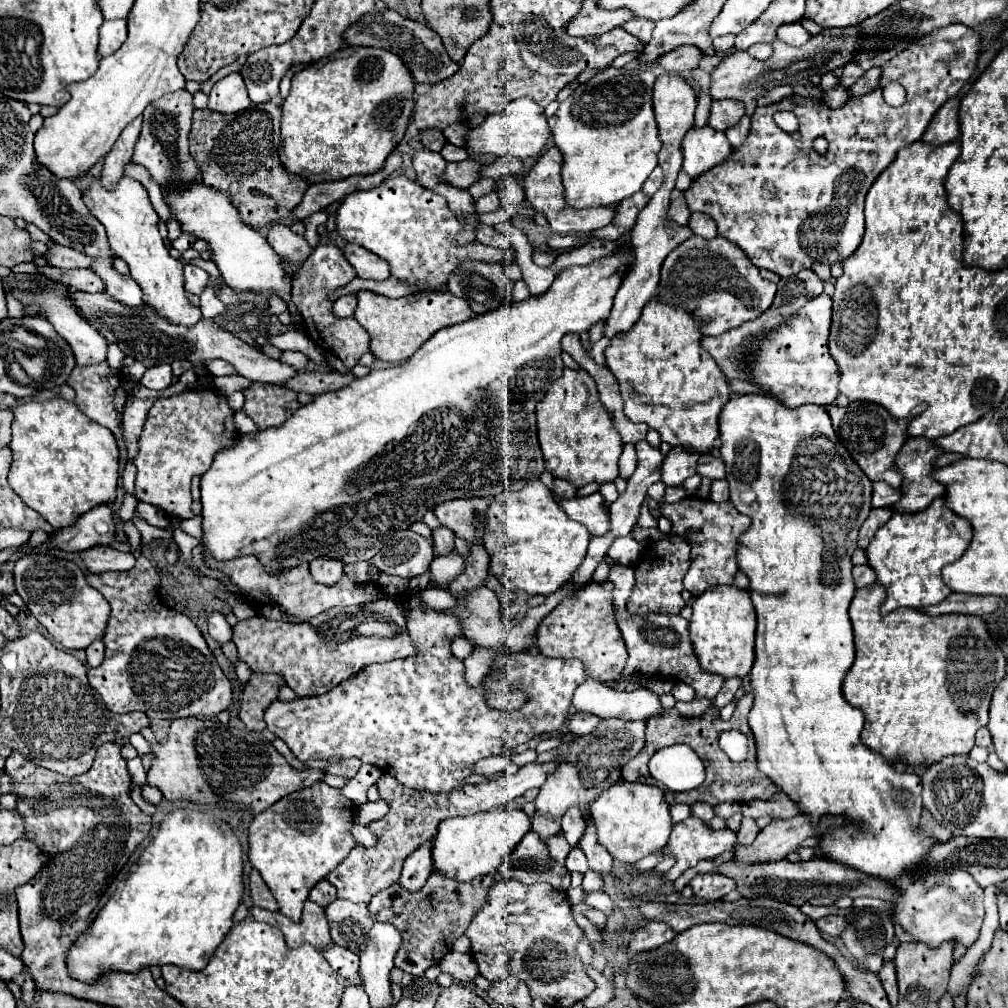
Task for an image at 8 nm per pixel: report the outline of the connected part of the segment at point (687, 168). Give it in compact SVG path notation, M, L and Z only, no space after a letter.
M694 126L682 140L682 154L682 170L690 178L696 178L712 166L724 162L724 158L732 154L732 146L724 132L712 130L710 126Z

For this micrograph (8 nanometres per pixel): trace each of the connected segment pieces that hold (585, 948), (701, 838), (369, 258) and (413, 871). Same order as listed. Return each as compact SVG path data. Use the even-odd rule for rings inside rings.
M582 938L582 940L578 942L578 946L576 946L576 954L580 956L580 960L582 960L584 964L590 964L590 956L592 956L592 946L590 946L588 938Z
M690 816L672 828L672 836L662 856L674 856L676 864L662 876L664 882L674 882L686 868L700 860L716 858L736 846L736 834L728 828L712 830L700 818Z
M346 244L344 248L346 260L354 266L360 278L370 280L386 280L390 276L390 266L386 260L376 256L374 252L358 246L358 244Z
M428 844L422 846L418 852L410 854L410 858L406 858L400 876L400 886L406 888L408 892L418 892L426 884L430 874L432 874L432 856Z

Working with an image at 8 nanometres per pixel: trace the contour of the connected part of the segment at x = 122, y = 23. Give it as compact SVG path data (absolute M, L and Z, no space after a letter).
M106 20L100 26L100 44L98 54L110 56L114 54L126 40L126 20Z

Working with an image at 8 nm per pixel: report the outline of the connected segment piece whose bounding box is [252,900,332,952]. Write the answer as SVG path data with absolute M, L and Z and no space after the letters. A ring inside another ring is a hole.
M306 900L306 904L304 904L300 924L294 924L282 912L270 912L270 910L260 910L260 908L254 908L252 916L258 922L278 926L282 930L282 934L286 938L286 944L290 948L310 944L310 946L314 946L316 950L322 952L332 944L330 928L328 928L328 922L326 922L326 916L324 916L324 908L316 906L310 900Z

